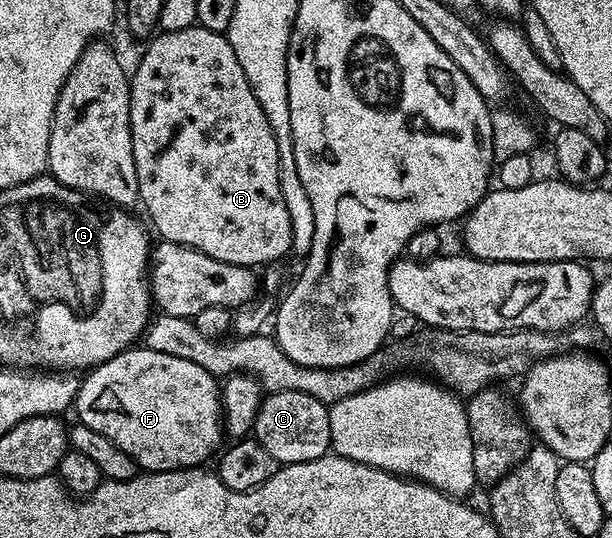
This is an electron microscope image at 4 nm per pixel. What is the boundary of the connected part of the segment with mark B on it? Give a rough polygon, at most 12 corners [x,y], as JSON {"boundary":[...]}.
{"boundary":[[227,36],[130,73],[139,204],[231,265],[289,256],[278,143]]}

